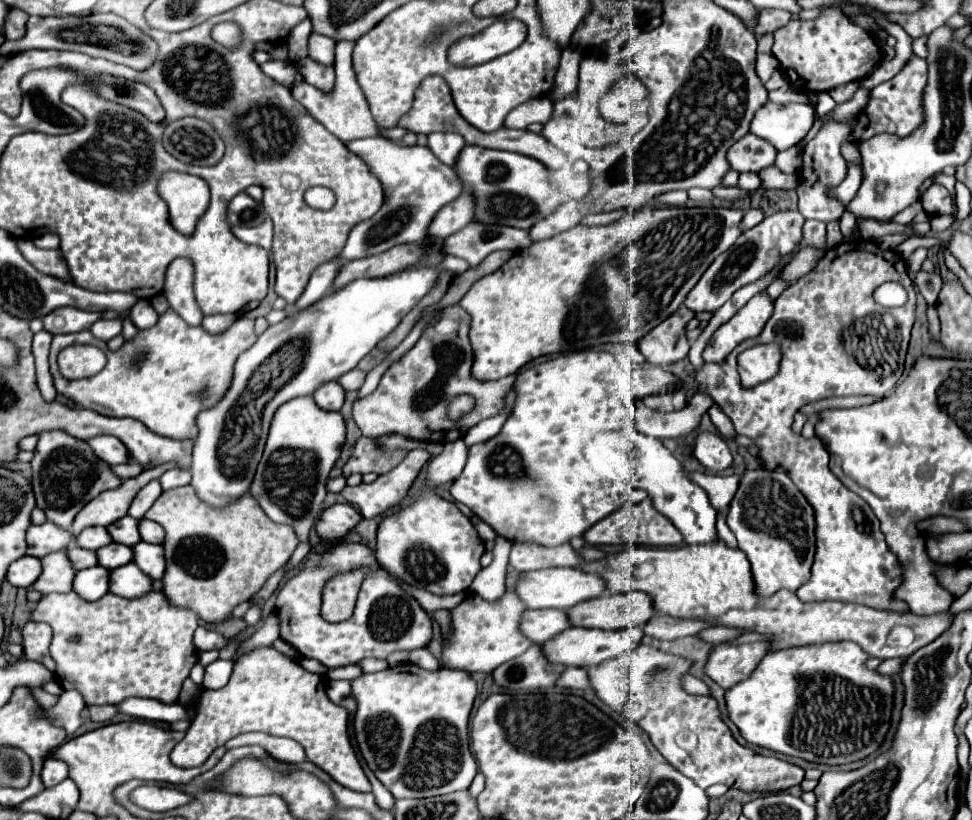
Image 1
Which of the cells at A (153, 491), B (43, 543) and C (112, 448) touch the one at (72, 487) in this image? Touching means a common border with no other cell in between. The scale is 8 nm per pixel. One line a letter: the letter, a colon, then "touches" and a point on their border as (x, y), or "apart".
A: apart
B: touches (57, 526)
C: touches (95, 454)

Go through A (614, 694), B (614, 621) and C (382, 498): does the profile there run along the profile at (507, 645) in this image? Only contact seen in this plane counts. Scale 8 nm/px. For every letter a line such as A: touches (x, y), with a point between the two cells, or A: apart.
A: apart
B: apart
C: apart

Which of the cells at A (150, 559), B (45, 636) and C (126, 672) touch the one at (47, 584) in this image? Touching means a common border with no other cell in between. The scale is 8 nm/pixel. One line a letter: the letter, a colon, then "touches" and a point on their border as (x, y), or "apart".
A: apart
B: apart
C: touches (57, 592)

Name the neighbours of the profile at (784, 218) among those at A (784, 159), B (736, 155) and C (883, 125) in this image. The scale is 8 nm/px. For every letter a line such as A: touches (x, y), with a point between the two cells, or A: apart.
A: apart
B: apart
C: touches (801, 214)

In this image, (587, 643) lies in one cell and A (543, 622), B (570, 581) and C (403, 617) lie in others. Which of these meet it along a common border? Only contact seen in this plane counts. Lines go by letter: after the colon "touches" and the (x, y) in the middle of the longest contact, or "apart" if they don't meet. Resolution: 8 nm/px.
A: touches (555, 636)
B: apart
C: apart

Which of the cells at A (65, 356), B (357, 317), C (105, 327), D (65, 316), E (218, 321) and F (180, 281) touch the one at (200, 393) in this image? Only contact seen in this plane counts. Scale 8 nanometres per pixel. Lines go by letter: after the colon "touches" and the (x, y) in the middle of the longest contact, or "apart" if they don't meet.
A: touches (81, 377)
B: touches (224, 389)
C: touches (96, 337)
D: touches (71, 332)
E: touches (217, 333)
F: touches (183, 319)

